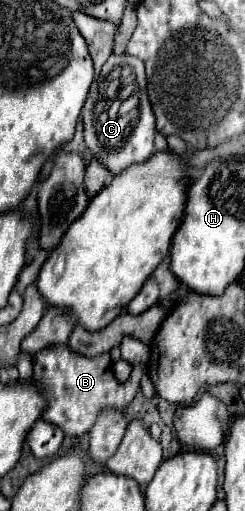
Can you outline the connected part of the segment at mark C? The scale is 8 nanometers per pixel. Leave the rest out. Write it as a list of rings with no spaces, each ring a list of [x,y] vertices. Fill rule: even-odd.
[[[112,54],[106,60],[100,78],[90,86],[86,104],[82,108],[82,122],[86,146],[112,176],[120,174],[132,164],[146,162],[154,154],[154,112],[146,94],[146,74],[142,60],[128,54]],[[116,102],[120,102],[118,108]]]

